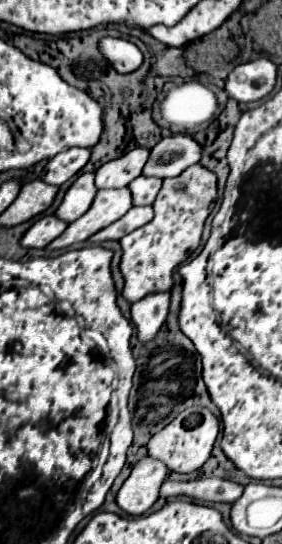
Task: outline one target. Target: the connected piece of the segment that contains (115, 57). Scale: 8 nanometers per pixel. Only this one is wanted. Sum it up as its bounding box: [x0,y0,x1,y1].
[99,36,143,74]

